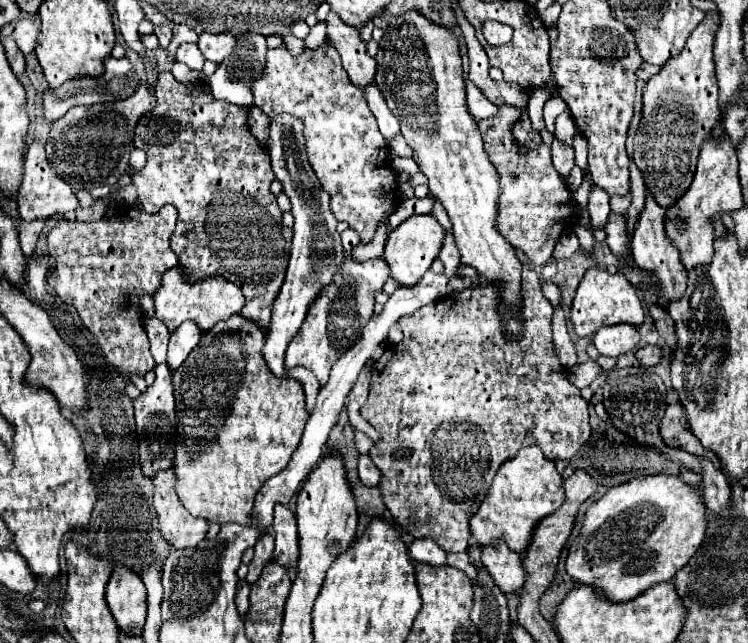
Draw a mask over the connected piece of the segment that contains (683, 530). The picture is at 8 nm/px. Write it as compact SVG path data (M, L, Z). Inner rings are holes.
M645 476L609 488L583 518L581 534L569 546L565 570L577 582L595 586L611 602L627 602L659 582L671 582L705 536L703 494L677 476Z

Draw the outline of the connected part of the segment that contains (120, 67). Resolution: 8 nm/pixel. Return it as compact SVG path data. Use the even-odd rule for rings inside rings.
M109 56L105 60L105 74L101 78L79 78L79 80L71 80L63 86L59 86L57 90L45 90L43 96L43 114L47 122L55 122L61 116L65 116L65 112L73 106L93 106L93 104L101 104L101 102L115 102L115 100L125 100L129 98L139 86L139 78L137 72L133 68L133 64L129 62L129 58L113 58Z

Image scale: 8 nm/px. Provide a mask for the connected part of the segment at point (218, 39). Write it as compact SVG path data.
M201 34L197 44L207 60L221 62L225 56L229 56L229 52L233 52L237 40L231 34Z

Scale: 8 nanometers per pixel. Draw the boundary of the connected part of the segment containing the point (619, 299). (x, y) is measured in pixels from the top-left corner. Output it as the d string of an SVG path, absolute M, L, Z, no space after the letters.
M597 266L589 268L585 276L581 278L581 284L575 292L573 306L571 306L571 322L577 336L591 336L603 326L615 326L615 324L633 324L641 326L645 320L645 310L641 306L641 300L637 296L637 290L623 274L609 274L607 270L601 270Z

